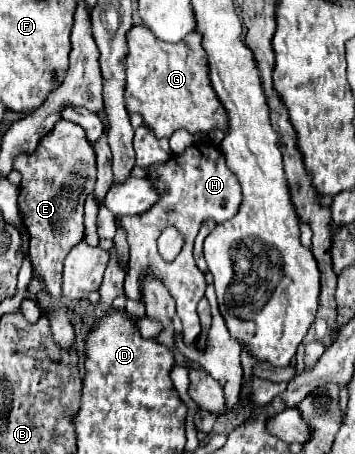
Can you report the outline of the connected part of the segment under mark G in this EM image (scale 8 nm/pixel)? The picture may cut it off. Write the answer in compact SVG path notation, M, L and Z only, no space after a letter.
M145 25L131 27L127 33L129 53L123 61L125 65L125 105L129 107L129 115L137 113L143 117L143 123L157 135L157 137L171 137L177 129L187 129L189 133L211 131L215 127L227 127L227 115L223 105L219 103L211 83L209 83L209 69L205 51L201 47L201 33L193 31L179 43L163 43L153 37L153 33Z

